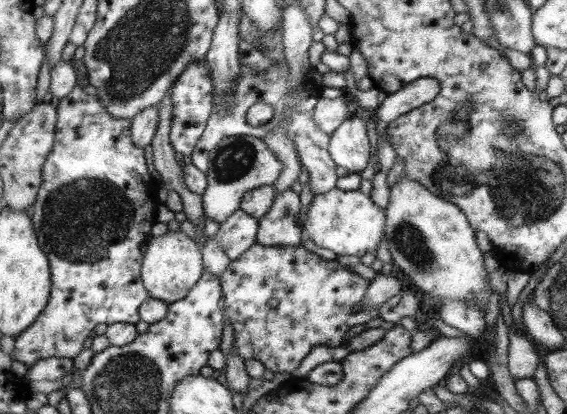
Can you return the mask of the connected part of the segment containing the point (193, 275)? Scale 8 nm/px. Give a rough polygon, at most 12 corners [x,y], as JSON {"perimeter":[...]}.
{"perimeter":[[180,230],[148,239],[140,278],[149,298],[183,299],[203,272]]}

